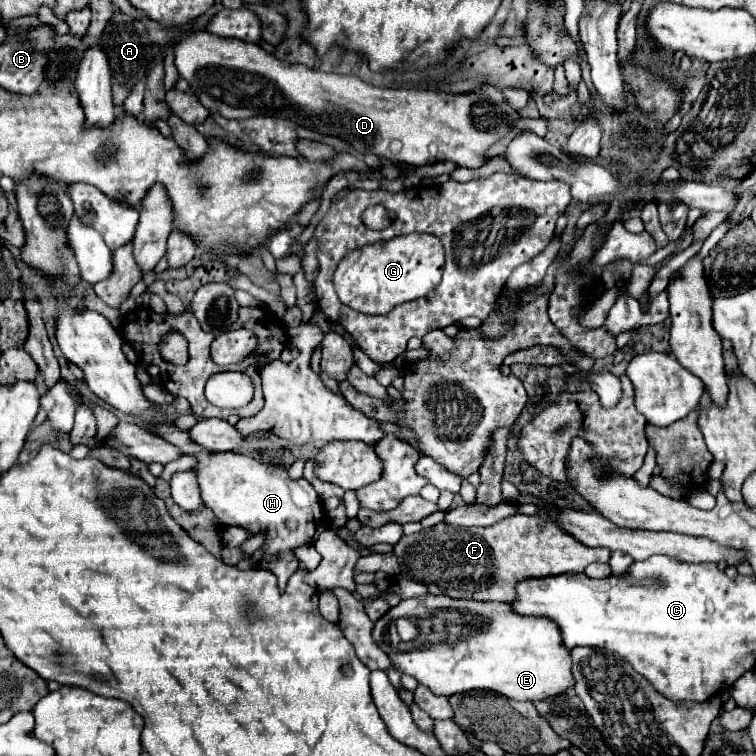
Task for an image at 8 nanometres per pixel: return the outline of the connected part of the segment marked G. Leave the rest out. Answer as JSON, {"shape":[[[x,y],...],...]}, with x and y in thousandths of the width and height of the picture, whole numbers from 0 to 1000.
{"shape":[[[528,311],[517,319],[501,319],[470,332],[462,332],[443,358],[443,385],[448,396],[478,414],[504,417],[515,414],[522,403],[549,398],[565,390],[586,361],[586,324],[570,311]]]}

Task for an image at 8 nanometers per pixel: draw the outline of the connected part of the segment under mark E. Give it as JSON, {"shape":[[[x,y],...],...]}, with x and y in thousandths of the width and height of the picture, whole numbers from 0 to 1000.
{"shape":[[[562,787],[562,790],[554,790],[554,792],[538,792],[538,795],[530,795],[530,800],[525,800],[525,803],[520,803],[515,811],[509,811],[499,824],[496,824],[496,832],[493,832],[493,845],[501,851],[501,856],[517,869],[517,874],[520,874],[520,885],[525,885],[525,888],[530,888],[530,890],[541,890],[541,893],[546,893],[554,903],[560,903],[562,909],[567,909],[575,919],[602,919],[602,917],[615,917],[615,914],[626,914],[626,911],[644,911],[644,914],[655,914],[655,917],[663,917],[663,919],[668,919],[668,922],[673,922],[673,925],[681,925],[681,927],[718,927],[718,925],[724,925],[724,922],[734,922],[734,919],[745,919],[750,911],[755,911],[758,906],[761,906],[761,898],[758,898],[758,888],[755,888],[755,861],[750,858],[750,856],[745,856],[745,845],[742,845],[742,835],[739,835],[739,829],[734,829],[734,824],[729,824],[729,819],[718,819],[718,816],[692,816],[692,813],[681,813],[681,808],[676,808],[676,803],[671,803],[671,798],[664,796],[639,796],[639,795],[628,795],[628,794],[606,794],[612,795],[615,800],[618,800],[618,806],[612,806],[612,808],[607,808],[607,806],[593,806],[593,807],[603,807],[610,811],[622,811],[627,815],[635,815],[642,820],[642,824],[631,832],[631,837],[628,840],[623,840],[623,843],[618,843],[618,845],[610,845],[607,851],[602,851],[602,853],[594,853],[594,851],[578,851],[578,853],[570,853],[567,858],[546,858],[546,861],[541,861],[541,864],[528,861],[524,858],[517,858],[517,851],[512,851],[512,824],[517,824],[517,819],[528,819],[528,813],[545,813],[545,817],[550,819],[561,819],[574,812],[575,808],[581,808],[577,803],[571,803],[566,806],[567,798],[581,798],[581,803],[591,803],[591,790],[589,787]]]}

